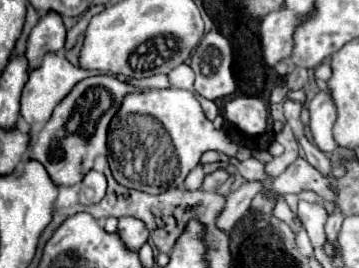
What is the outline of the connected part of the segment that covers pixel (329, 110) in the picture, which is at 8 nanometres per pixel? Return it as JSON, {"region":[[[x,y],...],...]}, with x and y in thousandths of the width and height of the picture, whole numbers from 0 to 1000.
{"region":[[[889,340],[866,384],[861,384],[861,429],[866,429],[866,459],[861,459],[861,481],[866,481],[866,504],[872,504],[872,534],[916,571],[939,549],[922,489],[928,489],[928,459],[939,444],[939,414],[933,414],[933,377],[922,369],[922,347],[916,340]]]}

